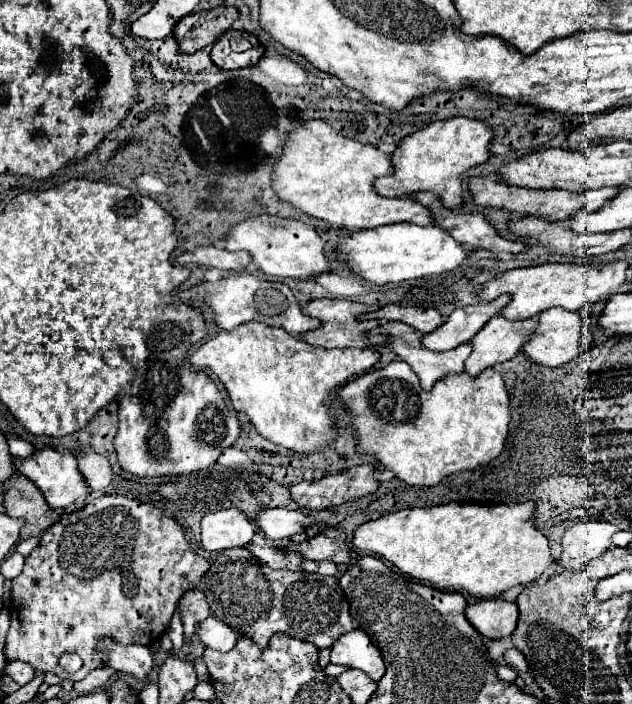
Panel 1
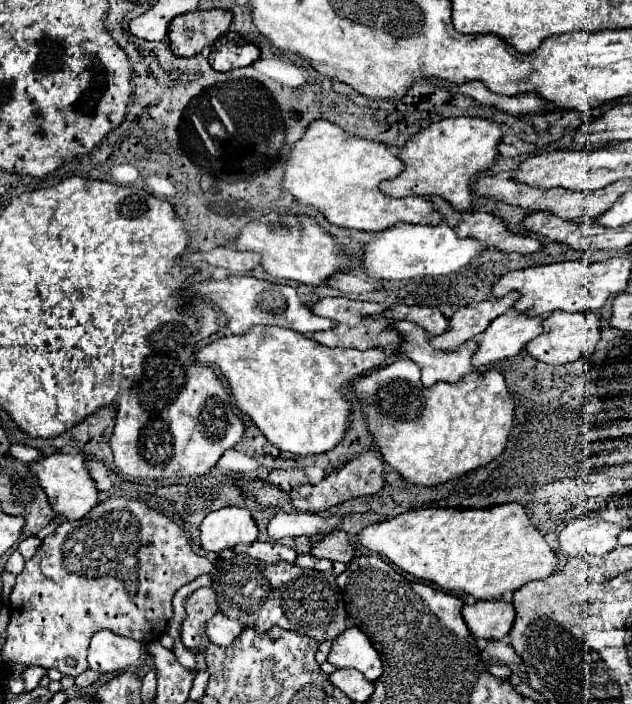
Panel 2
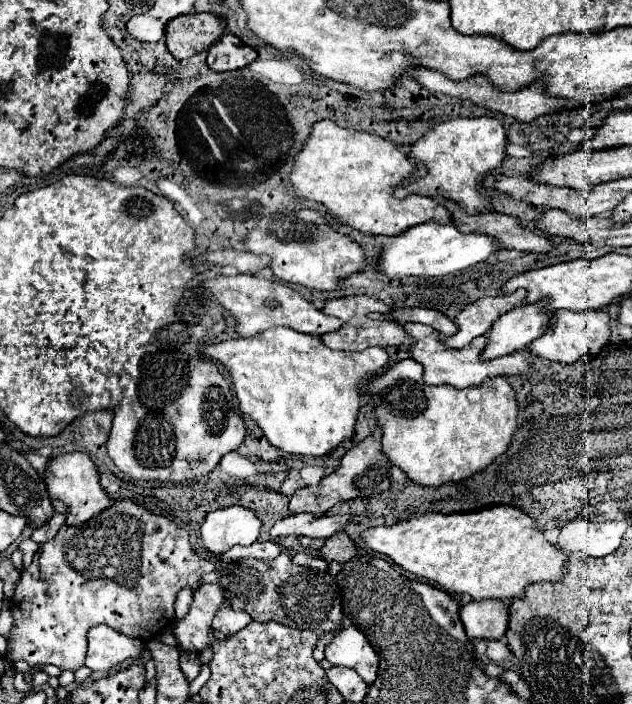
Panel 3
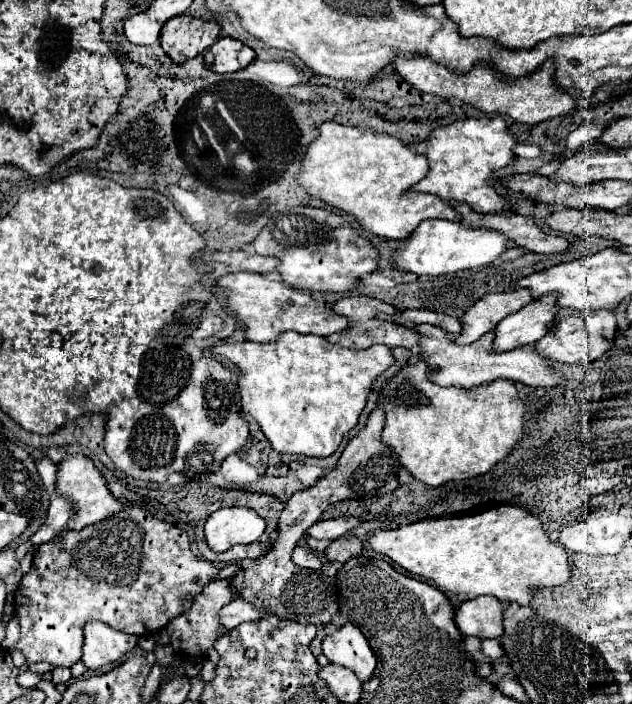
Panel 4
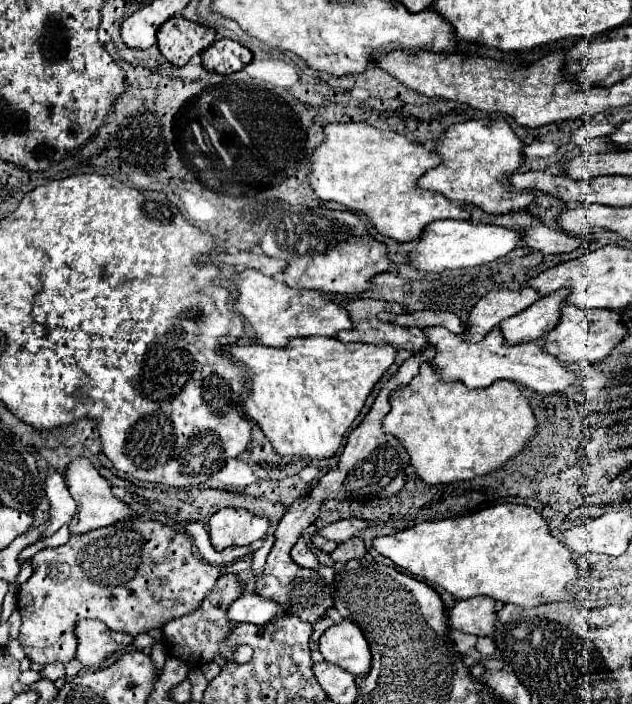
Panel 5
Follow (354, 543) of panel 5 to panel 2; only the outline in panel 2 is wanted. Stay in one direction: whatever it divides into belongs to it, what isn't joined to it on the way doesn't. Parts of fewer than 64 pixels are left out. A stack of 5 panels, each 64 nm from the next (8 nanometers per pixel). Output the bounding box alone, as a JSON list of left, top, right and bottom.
[308,530,354,564]

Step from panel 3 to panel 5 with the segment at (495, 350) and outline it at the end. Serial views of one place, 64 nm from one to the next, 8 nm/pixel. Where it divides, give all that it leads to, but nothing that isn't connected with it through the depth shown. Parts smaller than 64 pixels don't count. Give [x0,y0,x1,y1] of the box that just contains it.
[500,290,568,346]

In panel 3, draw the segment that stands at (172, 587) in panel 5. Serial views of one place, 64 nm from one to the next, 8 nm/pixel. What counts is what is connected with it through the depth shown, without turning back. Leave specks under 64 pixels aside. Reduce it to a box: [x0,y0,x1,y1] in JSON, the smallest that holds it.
[6,500,214,672]

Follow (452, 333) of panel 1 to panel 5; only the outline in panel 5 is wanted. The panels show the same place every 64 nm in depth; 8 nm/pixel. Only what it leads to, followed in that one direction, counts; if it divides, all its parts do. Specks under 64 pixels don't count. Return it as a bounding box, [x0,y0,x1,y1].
[464,288,540,342]

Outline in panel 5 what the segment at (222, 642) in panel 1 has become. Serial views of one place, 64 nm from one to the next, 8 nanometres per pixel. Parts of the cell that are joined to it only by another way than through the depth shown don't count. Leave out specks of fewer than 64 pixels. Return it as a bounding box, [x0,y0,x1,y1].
[228,594,280,624]

